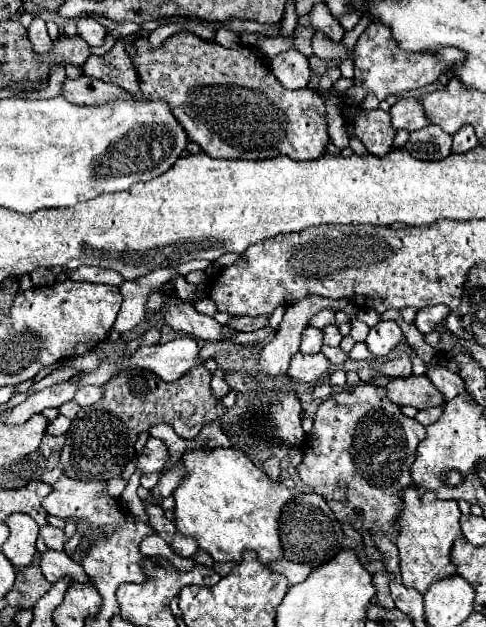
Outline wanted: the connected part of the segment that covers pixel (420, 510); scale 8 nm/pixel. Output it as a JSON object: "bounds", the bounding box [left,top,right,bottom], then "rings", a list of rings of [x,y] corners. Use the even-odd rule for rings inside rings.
{"bounds":[395,485,463,593],"rings":[[[415,485],[403,489],[399,497],[401,497],[401,511],[397,517],[395,545],[399,547],[399,559],[401,559],[399,567],[401,567],[403,585],[413,587],[419,593],[425,593],[433,581],[457,573],[455,565],[449,559],[449,551],[453,541],[463,537],[459,529],[461,511],[457,501],[453,499],[443,501],[437,497],[437,493],[419,495],[419,489]]]}

